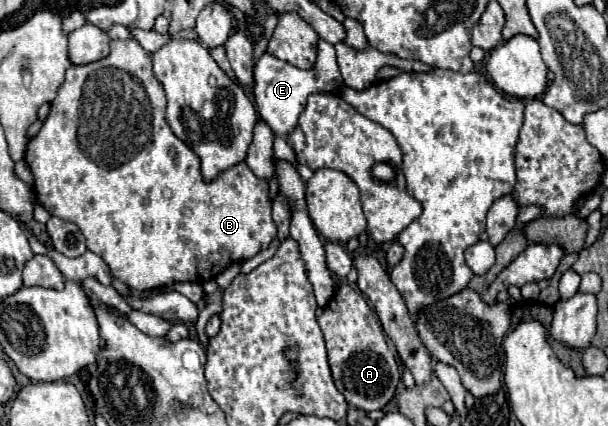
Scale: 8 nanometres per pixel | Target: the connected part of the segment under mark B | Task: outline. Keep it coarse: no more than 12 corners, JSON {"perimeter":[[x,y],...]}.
{"perimeter":[[134,39],[72,65],[24,161],[136,291],[276,237],[268,181],[212,183]]}

